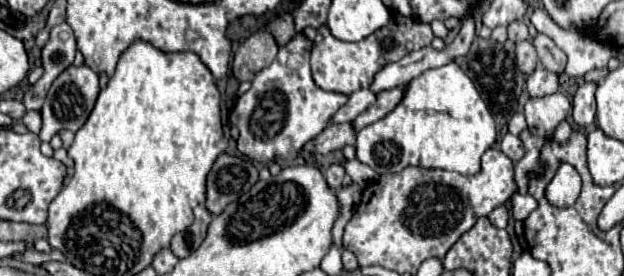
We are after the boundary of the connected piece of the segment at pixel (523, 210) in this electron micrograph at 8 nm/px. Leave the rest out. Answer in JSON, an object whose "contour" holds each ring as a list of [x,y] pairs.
{"contour":[[[518,192],[510,198],[510,202],[512,202],[512,216],[514,216],[514,220],[526,220],[528,214],[538,206],[534,196],[518,194]]]}

